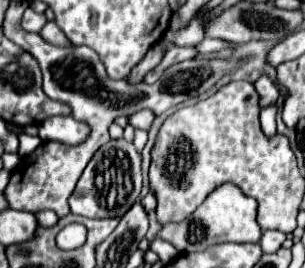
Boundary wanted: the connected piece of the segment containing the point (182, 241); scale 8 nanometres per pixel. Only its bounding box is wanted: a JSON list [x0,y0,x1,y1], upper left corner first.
[158,184,262,252]

